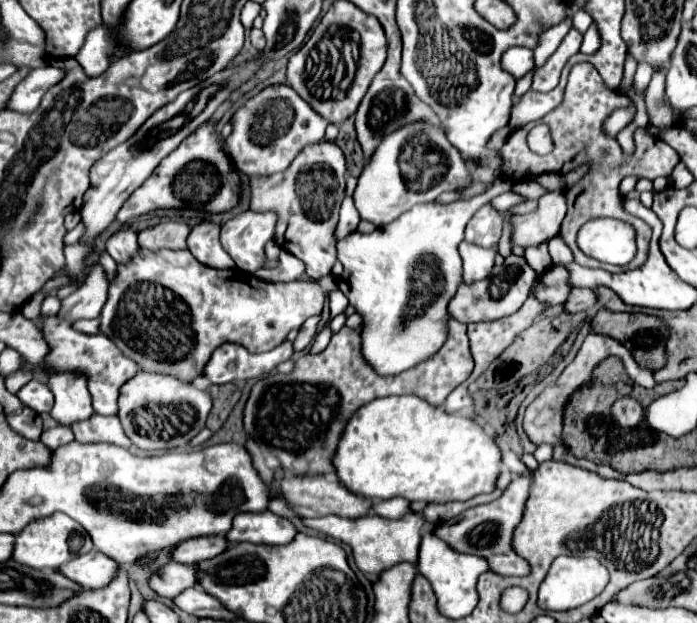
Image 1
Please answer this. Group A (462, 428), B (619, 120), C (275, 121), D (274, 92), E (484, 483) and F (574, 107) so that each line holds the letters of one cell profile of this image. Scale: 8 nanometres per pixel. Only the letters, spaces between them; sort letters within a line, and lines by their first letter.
A E
B
C D
F

